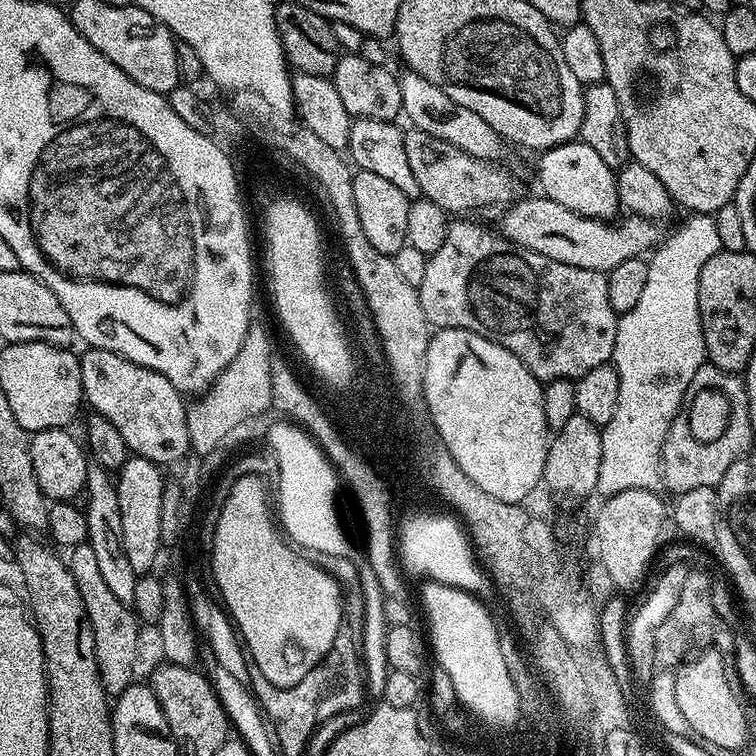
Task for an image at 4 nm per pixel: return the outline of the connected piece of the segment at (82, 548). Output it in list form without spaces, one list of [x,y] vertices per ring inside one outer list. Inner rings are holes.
[[[85,542],[71,549],[66,563],[68,569],[74,574],[74,582],[78,582],[78,594],[82,594],[88,621],[93,628],[100,630],[96,634],[96,657],[102,686],[109,694],[118,694],[134,682],[135,676],[132,675],[136,672],[136,651],[140,648],[141,625],[133,609],[123,604],[118,598],[114,598],[110,586],[106,586],[106,581],[98,570],[98,557],[94,555],[94,550],[89,544]]]

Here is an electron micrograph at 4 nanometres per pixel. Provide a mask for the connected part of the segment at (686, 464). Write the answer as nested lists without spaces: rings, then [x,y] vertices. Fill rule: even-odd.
[[[728,410],[728,412],[736,412],[736,420],[732,422],[734,426],[734,430],[730,430],[732,436],[724,438],[722,442],[710,442],[710,444],[684,442],[682,438],[676,438],[678,434],[674,434],[674,426],[670,426],[670,430],[664,435],[664,445],[660,451],[660,470],[665,489],[668,487],[672,494],[679,494],[686,490],[698,490],[698,486],[716,488],[722,482],[726,470],[730,470],[735,460],[739,460],[751,449],[748,447],[752,444],[754,426],[750,422],[748,410]]]

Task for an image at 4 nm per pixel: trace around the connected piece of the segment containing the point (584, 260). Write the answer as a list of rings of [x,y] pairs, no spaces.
[[[543,194],[532,196],[529,200],[521,198],[505,212],[508,213],[501,218],[498,225],[500,235],[526,250],[534,250],[534,254],[542,254],[542,258],[554,258],[554,262],[566,262],[566,266],[578,266],[582,270],[594,270],[607,274],[614,266],[618,266],[618,262],[626,262],[635,256],[643,257],[651,253],[658,244],[657,225],[653,221],[631,214],[625,215],[623,217],[625,220],[617,219],[615,222],[591,220],[588,216],[574,214],[574,210],[566,210],[566,206],[561,206],[559,202],[554,202],[549,196]]]

